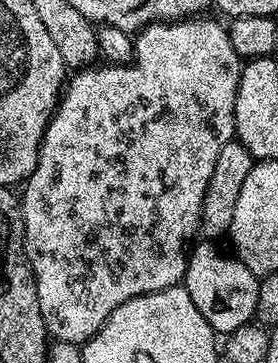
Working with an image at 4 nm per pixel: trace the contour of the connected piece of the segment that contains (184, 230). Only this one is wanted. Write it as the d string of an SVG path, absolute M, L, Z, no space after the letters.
M192 17L173 23L150 23L134 36L131 62L103 65L107 67L92 65L76 70L66 80L66 90L39 143L37 169L33 169L21 187L23 244L35 274L41 317L52 340L80 345L87 343L98 333L101 325L109 321L113 309L125 305L125 301L133 297L180 286L183 276L187 274L189 247L183 243L190 244L196 238L199 221L203 218L203 198L205 189L209 189L209 177L213 177L213 169L217 169L217 157L221 157L221 149L225 149L225 145L235 139L235 102L244 64L237 49L233 49L233 41L229 41L226 26L207 18Z

